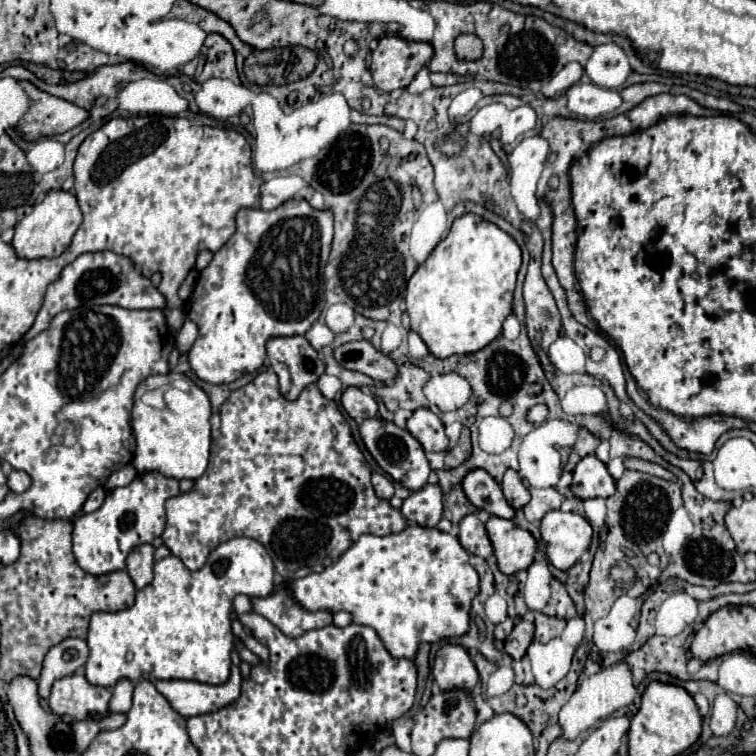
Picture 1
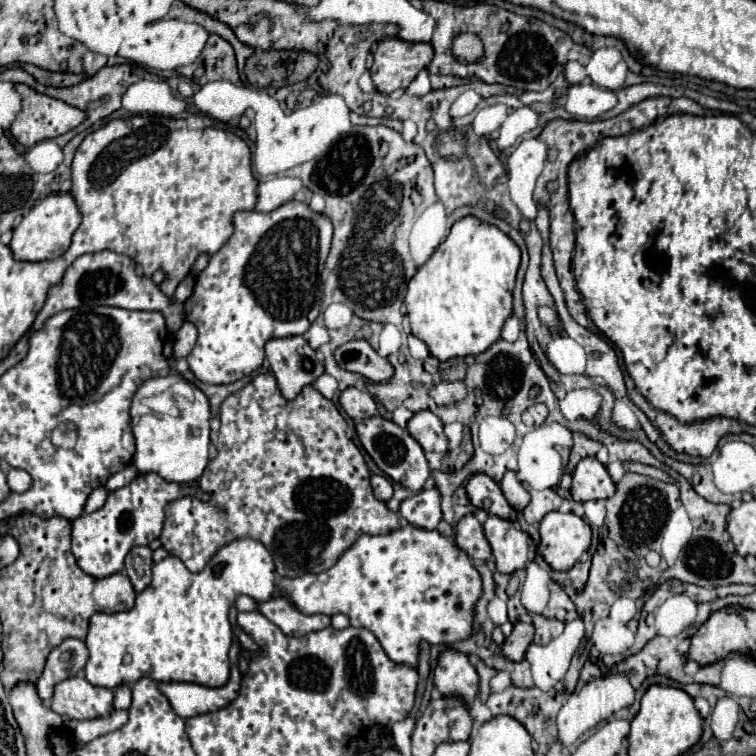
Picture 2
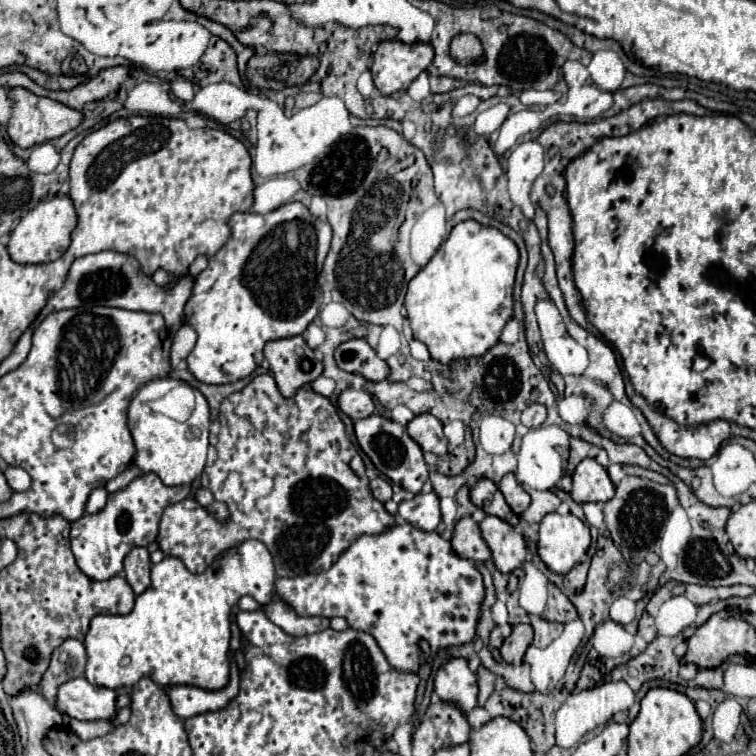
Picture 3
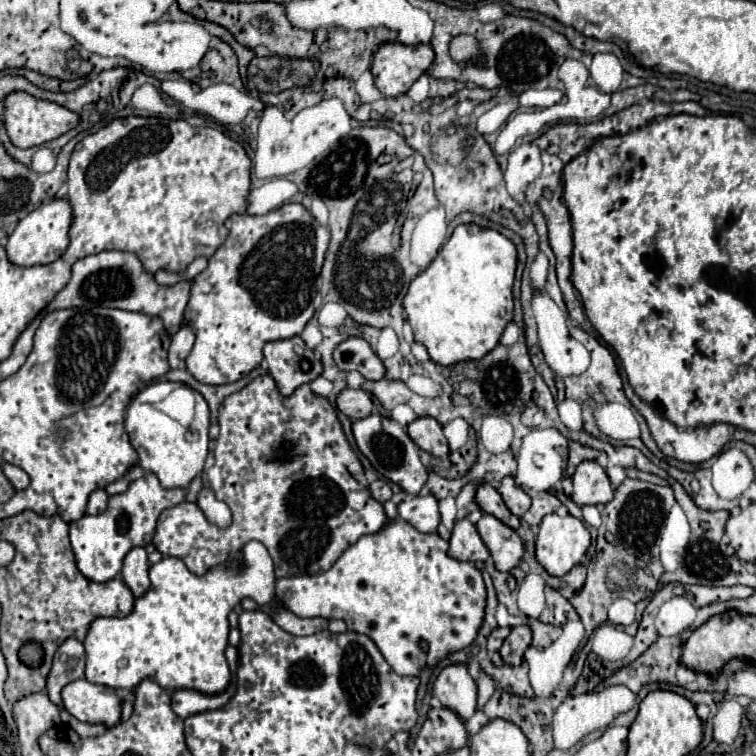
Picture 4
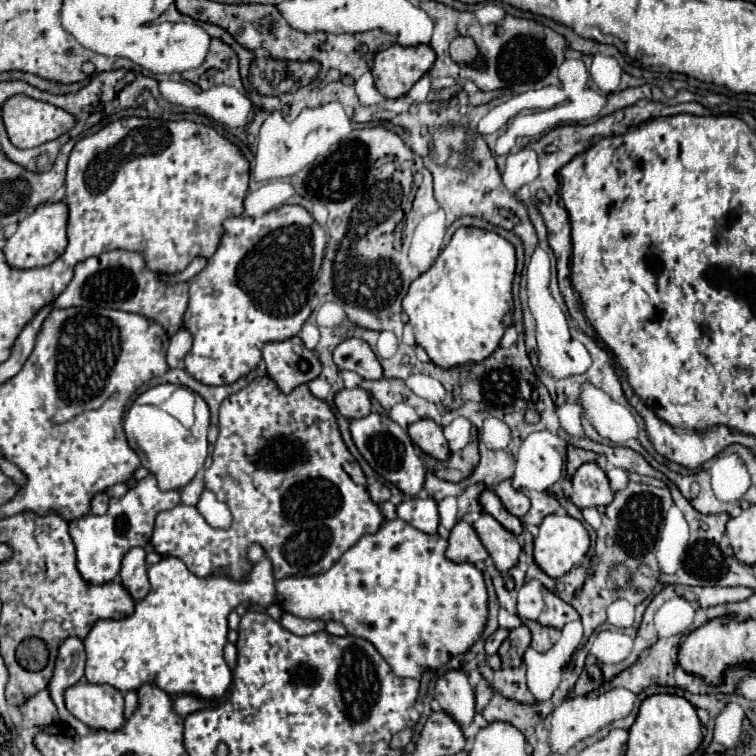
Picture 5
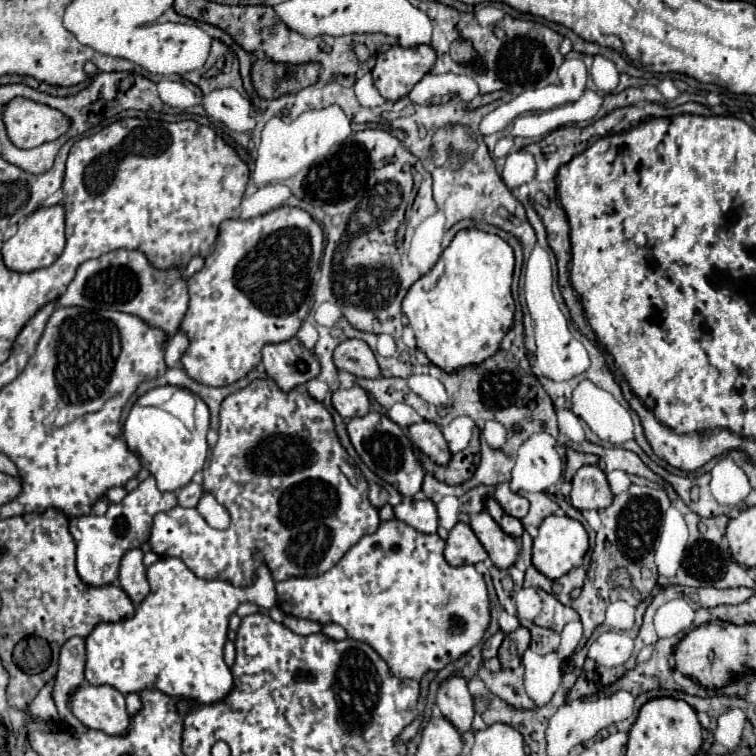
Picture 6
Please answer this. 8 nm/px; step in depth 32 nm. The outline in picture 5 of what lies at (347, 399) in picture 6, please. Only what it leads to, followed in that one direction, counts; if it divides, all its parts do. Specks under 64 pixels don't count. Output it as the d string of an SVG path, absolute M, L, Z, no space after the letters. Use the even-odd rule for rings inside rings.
M352 388L352 390L340 390L334 394L334 404L342 416L348 420L352 418L364 418L370 414L370 396L362 388Z

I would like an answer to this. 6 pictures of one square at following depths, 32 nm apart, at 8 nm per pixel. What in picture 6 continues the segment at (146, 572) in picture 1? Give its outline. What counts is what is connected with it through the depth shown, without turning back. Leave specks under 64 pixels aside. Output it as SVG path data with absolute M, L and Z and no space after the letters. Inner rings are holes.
M130 550L124 556L124 560L120 562L118 584L128 594L134 606L138 606L148 596L150 586L146 580L146 568L142 564L142 550Z

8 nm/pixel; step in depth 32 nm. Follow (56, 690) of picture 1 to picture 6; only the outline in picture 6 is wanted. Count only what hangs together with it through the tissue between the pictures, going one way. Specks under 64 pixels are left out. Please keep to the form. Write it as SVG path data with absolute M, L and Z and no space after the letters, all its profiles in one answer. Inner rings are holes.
M80 686L70 696L70 708L86 728L100 730L108 736L128 734L132 718L126 712L124 694L112 686Z

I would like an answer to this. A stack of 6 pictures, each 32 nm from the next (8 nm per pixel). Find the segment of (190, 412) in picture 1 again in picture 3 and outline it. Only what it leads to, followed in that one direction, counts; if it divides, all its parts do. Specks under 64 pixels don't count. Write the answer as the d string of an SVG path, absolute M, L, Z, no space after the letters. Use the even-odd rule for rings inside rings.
M162 378L162 380L152 380L152 382L146 383L146 386L133 397L130 408L128 408L128 428L132 434L134 446L136 446L136 466L140 466L142 472L158 474L166 486L190 486L192 480L202 474L204 464L206 464L206 454L208 454L210 410L208 410L208 402L204 400L204 396L200 396L200 392L196 392L194 414L184 424L178 420L172 420L160 412L154 412L148 406L148 402L156 402L156 400L164 398L170 390L174 390L178 386L178 382L184 381ZM150 384L162 386L162 390L160 390L162 394L150 390L148 388Z

